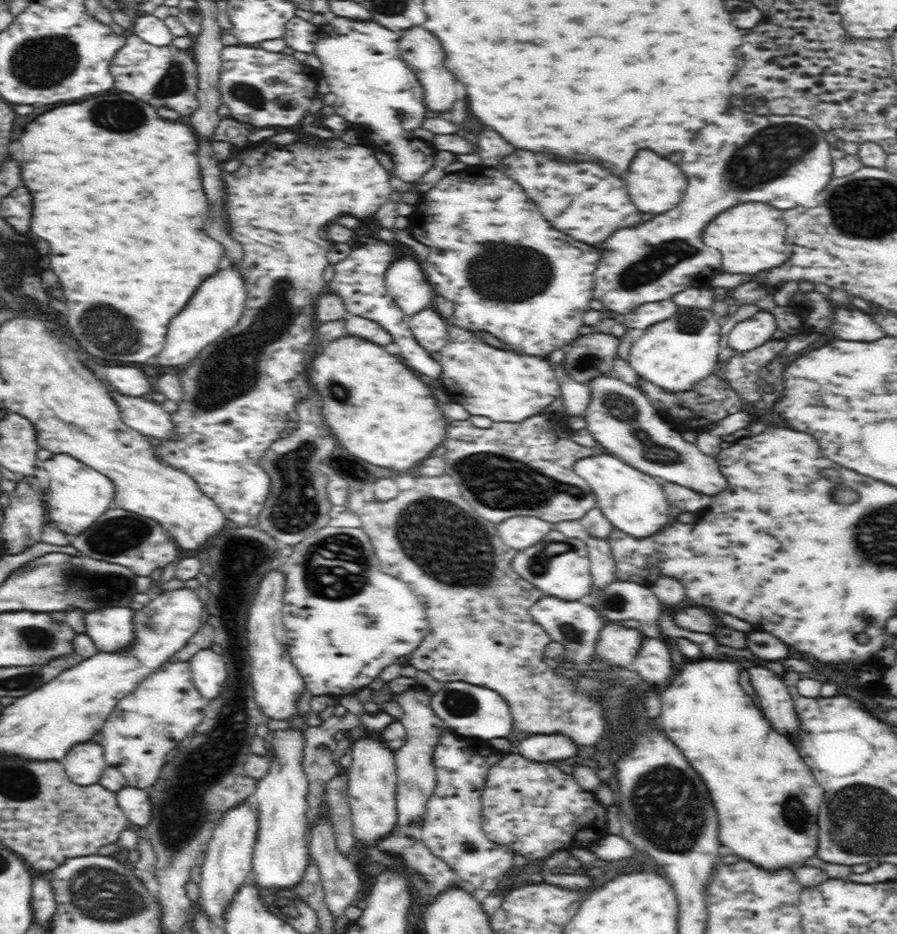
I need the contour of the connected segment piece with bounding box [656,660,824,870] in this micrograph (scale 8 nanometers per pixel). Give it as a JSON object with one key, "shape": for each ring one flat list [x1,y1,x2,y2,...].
{"shape":[[694,660,686,666,679,666,676,672,677,676,673,678,669,686,660,692,661,714,660,718,656,718,657,724,662,727,663,733,670,738,672,744,678,746,678,750,684,752,684,756,688,758,688,762,692,764,692,768,696,768,696,772,702,776,702,780,706,782,708,790,710,790,710,798,716,806,718,812,718,820,720,820,720,842,728,848,734,850,736,856,744,858,744,860,752,860,756,862,760,868,766,870,778,870,778,868,790,868,788,864,794,864,798,860,798,864,804,864,804,860,817,856,818,854,818,823,817,816,819,808,824,798,824,790,811,774,810,767,806,765,798,750,790,740,782,737,778,732,773,730,768,720,752,701,752,698,738,682,740,678,740,666,736,662,726,662,726,660]]}

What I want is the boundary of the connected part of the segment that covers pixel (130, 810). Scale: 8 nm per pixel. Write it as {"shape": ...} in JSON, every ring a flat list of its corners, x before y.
{"shape":[[126,786,126,788,122,788,120,792,115,794,120,808,130,822,141,827,150,822,153,811,152,801,149,794,146,794,143,789]]}

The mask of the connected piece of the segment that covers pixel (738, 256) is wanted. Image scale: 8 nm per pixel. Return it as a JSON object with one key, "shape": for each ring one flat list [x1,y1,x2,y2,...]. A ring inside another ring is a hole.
{"shape":[[736,206,734,210,726,210,726,214,718,214,714,222,706,228,704,244,722,252,722,272,730,274,756,274,780,266,790,258,790,248,786,242,786,224,780,222,782,212,770,210,770,206]]}

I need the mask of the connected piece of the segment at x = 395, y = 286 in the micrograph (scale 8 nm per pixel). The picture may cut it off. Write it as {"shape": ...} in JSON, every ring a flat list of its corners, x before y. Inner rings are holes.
{"shape":[[402,256,401,261,390,266,385,275,385,285,396,305,408,318,433,303,434,291,430,290,426,275,423,274,420,264,414,260,414,256]]}

